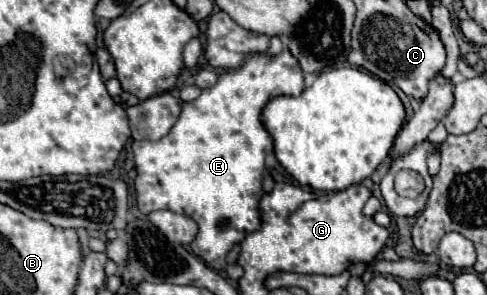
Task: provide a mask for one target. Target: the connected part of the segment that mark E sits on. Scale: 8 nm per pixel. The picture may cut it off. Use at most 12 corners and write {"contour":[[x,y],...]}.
{"contour":[[252,55],[134,141],[136,203],[196,221],[214,271],[260,229],[262,109],[304,89]]}

